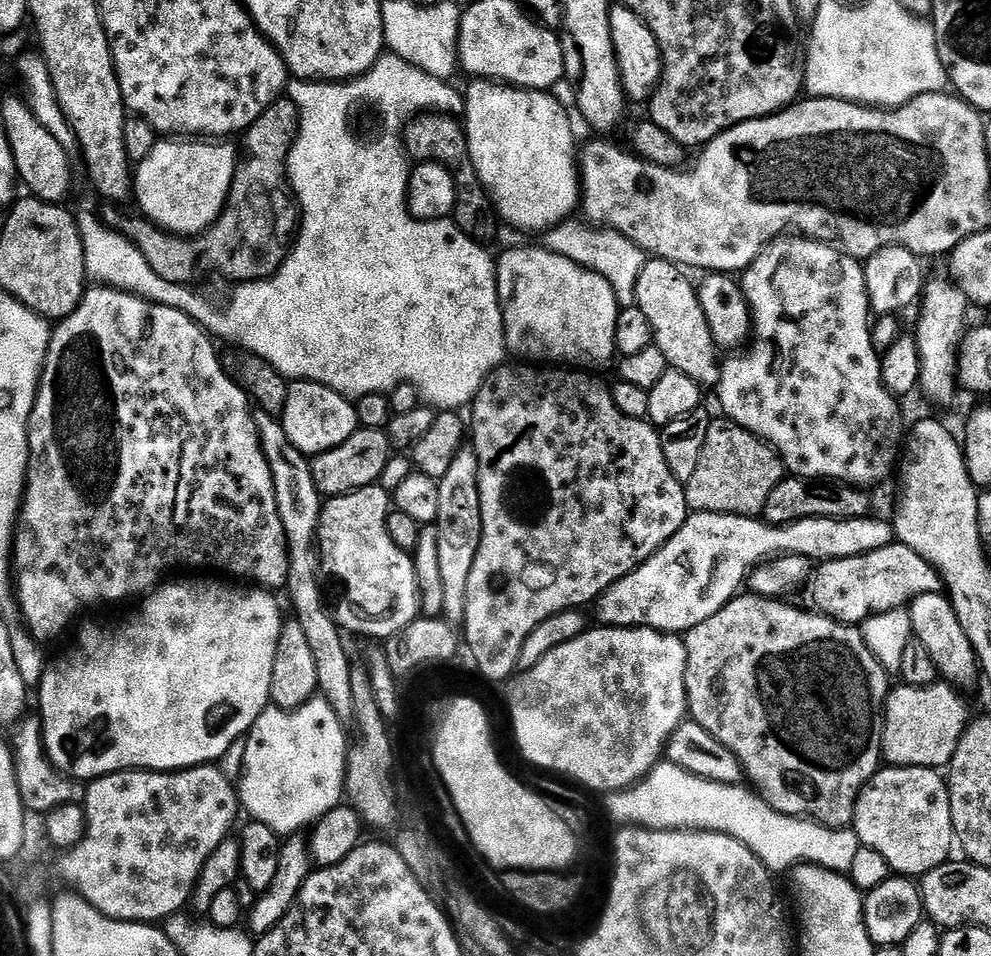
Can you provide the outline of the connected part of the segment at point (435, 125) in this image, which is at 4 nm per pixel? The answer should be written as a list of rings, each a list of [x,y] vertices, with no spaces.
[[[421,114],[403,129],[402,139],[413,161],[443,164],[452,172],[456,179],[455,224],[472,240],[488,242],[491,236],[493,239],[498,232],[498,220],[490,207],[488,191],[481,184],[472,165],[468,153],[468,134],[463,127],[447,114]]]

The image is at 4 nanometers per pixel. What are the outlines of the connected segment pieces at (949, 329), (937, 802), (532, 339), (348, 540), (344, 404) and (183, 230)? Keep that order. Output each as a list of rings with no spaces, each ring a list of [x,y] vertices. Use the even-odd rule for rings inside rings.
[[[925,279],[924,290],[918,301],[920,317],[916,320],[914,337],[917,352],[920,355],[919,391],[924,391],[932,400],[948,400],[958,392],[958,373],[956,362],[960,351],[960,342],[964,339],[966,325],[964,319],[968,316],[970,305],[964,297],[964,291],[951,279]]]
[[[881,767],[876,775],[868,779],[867,786],[860,792],[856,803],[854,830],[863,847],[878,850],[878,854],[886,858],[893,873],[904,878],[922,878],[930,870],[949,863],[951,856],[948,855],[952,848],[954,852],[947,779],[935,768]]]
[[[543,246],[537,248],[510,248],[499,253],[496,260],[496,285],[500,295],[500,309],[504,315],[504,341],[517,361],[531,362],[536,366],[567,366],[572,370],[596,370],[604,368],[617,355],[614,342],[614,326],[621,305],[616,303],[614,290],[602,274],[594,274],[549,252]]]
[[[379,483],[371,484],[365,488],[359,488],[353,492],[347,492],[341,496],[333,496],[323,501],[320,509],[320,529],[316,531],[318,541],[318,551],[320,554],[320,574],[323,583],[326,585],[327,595],[330,597],[330,611],[337,624],[345,633],[357,632],[360,636],[373,636],[373,641],[384,642],[389,636],[396,636],[410,622],[414,622],[420,616],[420,587],[416,577],[416,561],[411,555],[408,556],[396,545],[396,540],[392,537],[392,532],[388,529],[388,508],[390,512],[390,494],[386,489],[380,487]]]
[[[313,380],[289,383],[282,423],[286,438],[290,438],[292,445],[309,458],[334,450],[334,446],[342,446],[342,442],[346,442],[346,438],[350,438],[358,427],[355,403]]]
[[[160,138],[154,150],[134,172],[134,200],[140,203],[145,217],[166,232],[189,238],[199,237],[220,217],[236,173],[238,148],[224,138]]]

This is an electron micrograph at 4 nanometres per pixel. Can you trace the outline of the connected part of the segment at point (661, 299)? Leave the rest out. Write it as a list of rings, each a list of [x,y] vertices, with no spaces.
[[[645,259],[636,283],[635,307],[646,314],[653,345],[662,350],[662,354],[666,354],[669,368],[694,378],[701,386],[712,386],[719,379],[718,359],[716,360],[718,349],[696,297],[697,285],[691,284],[683,274],[685,275],[669,260]]]

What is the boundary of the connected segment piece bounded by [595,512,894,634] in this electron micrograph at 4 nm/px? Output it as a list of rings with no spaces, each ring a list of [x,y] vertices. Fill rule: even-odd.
[[[692,512],[688,520],[682,526],[682,530],[678,530],[678,534],[674,534],[674,538],[670,538],[670,542],[663,544],[663,546],[661,546],[661,548],[644,564],[639,564],[630,574],[626,574],[618,582],[611,584],[605,592],[601,594],[598,603],[595,605],[595,608],[597,607],[596,612],[600,615],[599,623],[613,628],[653,628],[656,632],[683,634],[691,630],[694,626],[706,622],[706,618],[714,618],[714,614],[718,614],[718,610],[722,610],[722,606],[726,606],[730,603],[732,597],[737,595],[737,593],[745,587],[750,573],[766,560],[771,560],[777,556],[805,556],[807,560],[813,562],[841,560],[842,558],[861,556],[862,554],[873,552],[874,550],[882,550],[887,544],[893,543],[894,533],[891,523],[889,523],[887,519],[872,519],[873,518],[865,518],[863,520],[799,520],[793,524],[766,524],[763,519],[750,516],[727,516],[726,514],[714,514],[713,512]]]

